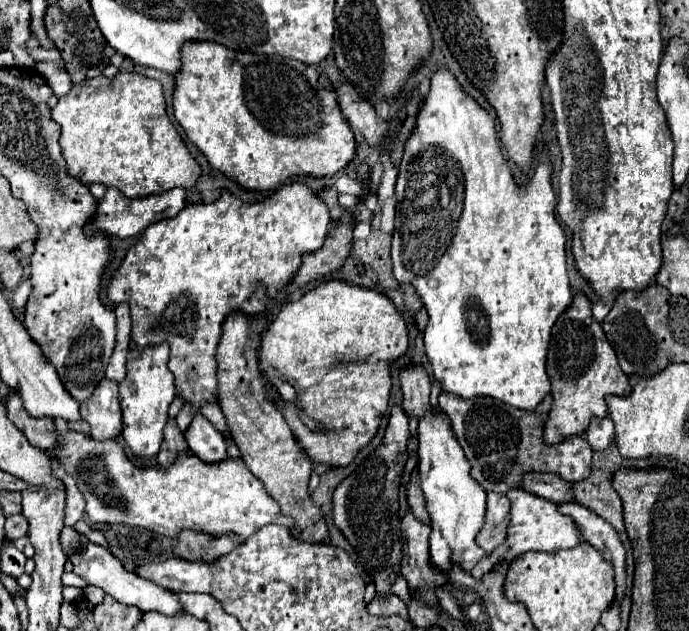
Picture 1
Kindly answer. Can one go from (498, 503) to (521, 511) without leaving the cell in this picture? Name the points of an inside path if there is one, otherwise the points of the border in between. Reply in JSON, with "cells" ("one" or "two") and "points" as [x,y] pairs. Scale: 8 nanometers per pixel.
{"cells":"two","points":[[487,555],[493,554],[493,551],[497,547],[501,547],[507,538],[511,502],[506,494]]}

